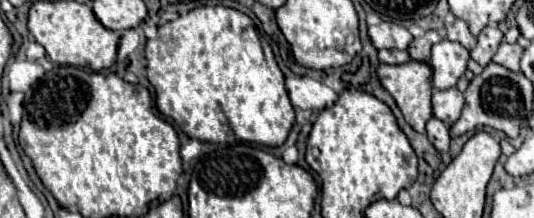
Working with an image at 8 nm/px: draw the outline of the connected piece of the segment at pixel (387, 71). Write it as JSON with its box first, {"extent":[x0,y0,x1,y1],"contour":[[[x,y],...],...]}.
{"extent":[379,61,431,133],"contour":[[[409,61],[403,65],[381,65],[379,79],[383,87],[393,95],[405,121],[417,131],[425,133],[425,123],[431,113],[431,67],[421,61]]]}

